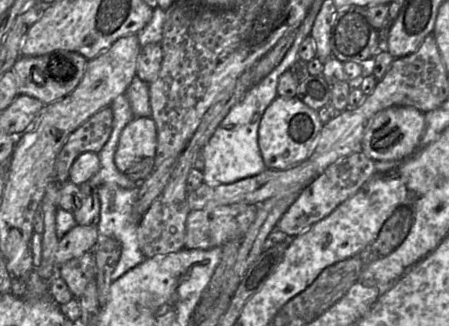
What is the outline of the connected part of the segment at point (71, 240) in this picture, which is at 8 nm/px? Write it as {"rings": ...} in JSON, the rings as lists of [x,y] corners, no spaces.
{"rings":[[[76,224],[71,230],[69,230],[63,237],[61,237],[58,241],[58,248],[55,254],[55,268],[57,268],[57,274],[58,274],[58,268],[66,261],[72,258],[80,257],[85,252],[93,250],[94,246],[98,241],[98,238],[99,238],[99,234],[98,234],[97,226],[83,226],[78,224]]]}

